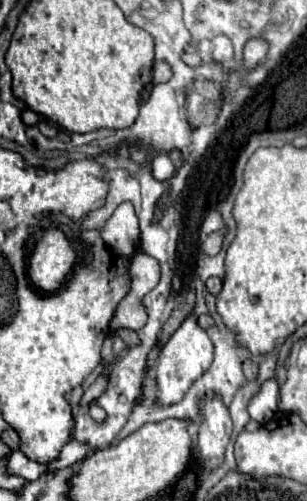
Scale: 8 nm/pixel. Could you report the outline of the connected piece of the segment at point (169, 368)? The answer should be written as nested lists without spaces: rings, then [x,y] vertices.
[[[191,312],[183,324],[175,330],[175,334],[167,340],[159,366],[157,366],[157,392],[159,400],[163,404],[173,404],[183,398],[183,394],[189,390],[189,386],[209,368],[213,360],[213,344],[207,336],[207,332],[197,324],[197,316]]]

